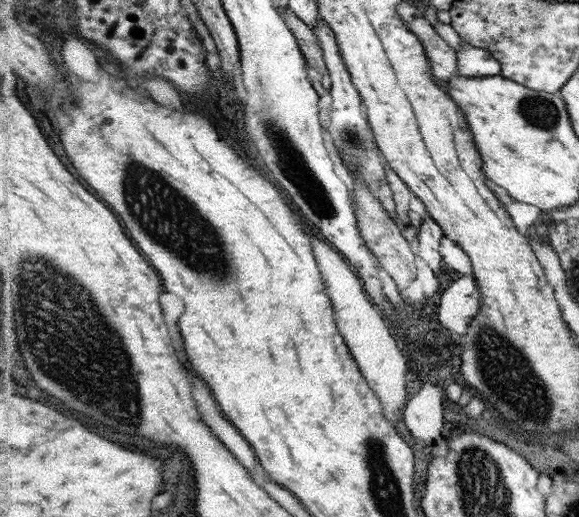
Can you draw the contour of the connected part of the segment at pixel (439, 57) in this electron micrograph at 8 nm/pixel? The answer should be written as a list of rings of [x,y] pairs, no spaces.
[[[425,17],[413,18],[411,22],[406,22],[406,25],[418,35],[418,39],[425,47],[426,57],[438,81],[445,82],[458,74],[457,52],[437,34]]]

